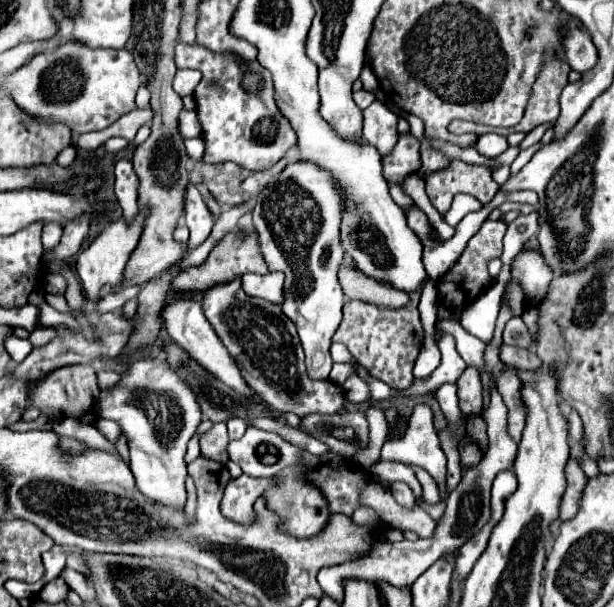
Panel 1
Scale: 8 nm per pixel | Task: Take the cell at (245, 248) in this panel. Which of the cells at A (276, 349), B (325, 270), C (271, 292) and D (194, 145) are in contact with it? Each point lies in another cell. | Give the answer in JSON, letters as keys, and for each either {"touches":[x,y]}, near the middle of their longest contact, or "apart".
{"A":{"touches":[221,282]},"B":{"touches":[261,252]},"C":{"touches":[255,273]},"D":"apart"}

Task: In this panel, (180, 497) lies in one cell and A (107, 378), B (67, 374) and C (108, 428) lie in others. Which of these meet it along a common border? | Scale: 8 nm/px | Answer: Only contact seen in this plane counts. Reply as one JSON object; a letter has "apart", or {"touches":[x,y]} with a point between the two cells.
{"A":{"touches":[113,387]},"B":{"touches":[97,398]},"C":{"touches":[114,420]}}

